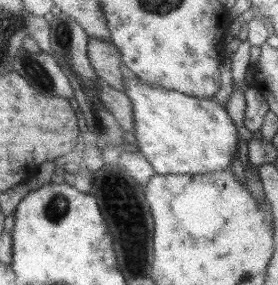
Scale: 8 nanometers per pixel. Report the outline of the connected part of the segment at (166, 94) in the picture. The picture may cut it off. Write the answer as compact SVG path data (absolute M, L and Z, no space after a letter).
M122 78L125 85L123 92L130 98L133 107L135 128L130 138L137 144L138 150L152 165L156 174L196 175L216 173L230 168L234 153L238 155L238 138L244 133L237 129L228 112L217 101L152 86L139 78Z

